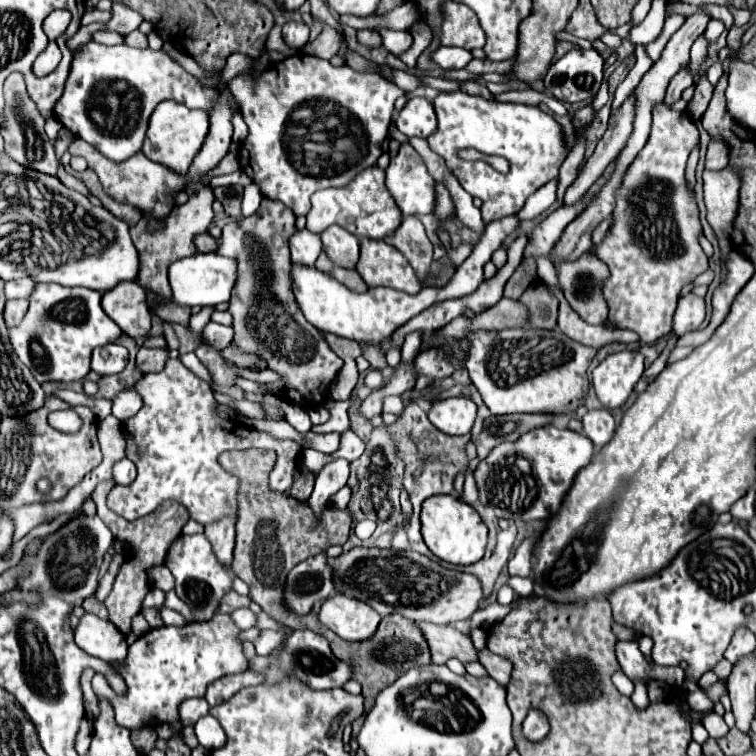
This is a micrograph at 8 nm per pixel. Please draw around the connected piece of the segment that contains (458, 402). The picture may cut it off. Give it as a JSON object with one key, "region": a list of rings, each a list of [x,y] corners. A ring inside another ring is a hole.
{"region":[[[446,398],[434,402],[428,412],[430,422],[448,436],[470,434],[476,420],[476,404],[470,398]]]}

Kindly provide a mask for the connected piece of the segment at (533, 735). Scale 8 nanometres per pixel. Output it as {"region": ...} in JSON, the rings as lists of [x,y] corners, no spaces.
{"region":[[[532,708],[532,710],[528,712],[522,728],[524,728],[524,730],[522,730],[524,736],[526,736],[530,742],[540,742],[540,740],[544,740],[544,738],[548,736],[548,732],[550,732],[548,718],[546,718],[540,710],[536,710],[536,708]]]}

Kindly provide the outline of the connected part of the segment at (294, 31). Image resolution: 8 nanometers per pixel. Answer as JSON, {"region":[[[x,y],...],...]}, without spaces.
{"region":[[[286,22],[284,30],[282,30],[282,36],[284,36],[284,42],[290,48],[298,50],[298,48],[302,48],[308,42],[310,28],[304,22]]]}

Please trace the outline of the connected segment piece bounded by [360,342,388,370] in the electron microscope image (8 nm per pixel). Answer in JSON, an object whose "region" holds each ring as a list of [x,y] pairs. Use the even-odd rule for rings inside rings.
{"region":[[[360,344],[362,346],[362,356],[372,364],[372,368],[378,368],[378,370],[384,370],[388,364],[386,364],[386,358],[382,354],[382,350],[376,346],[368,346],[368,344]]]}

